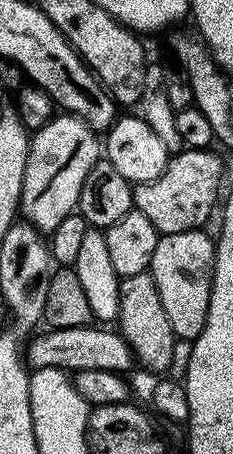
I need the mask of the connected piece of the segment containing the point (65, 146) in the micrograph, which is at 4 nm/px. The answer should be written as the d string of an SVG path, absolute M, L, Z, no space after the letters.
M66 112L52 117L44 126L30 135L27 148L27 163L23 173L23 187L19 197L19 210L26 225L40 232L57 228L65 216L76 213L81 184L93 168L101 161L101 142L96 131L81 118Z

